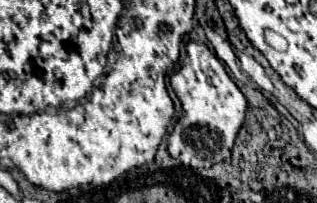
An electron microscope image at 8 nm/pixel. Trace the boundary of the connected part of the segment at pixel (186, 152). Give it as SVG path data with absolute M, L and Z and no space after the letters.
M190 41L186 51L188 61L178 73L170 77L170 85L182 103L184 115L168 137L168 153L186 167L210 169L214 163L230 157L234 139L244 123L248 101L238 85L228 77L222 61L208 49L208 45Z

